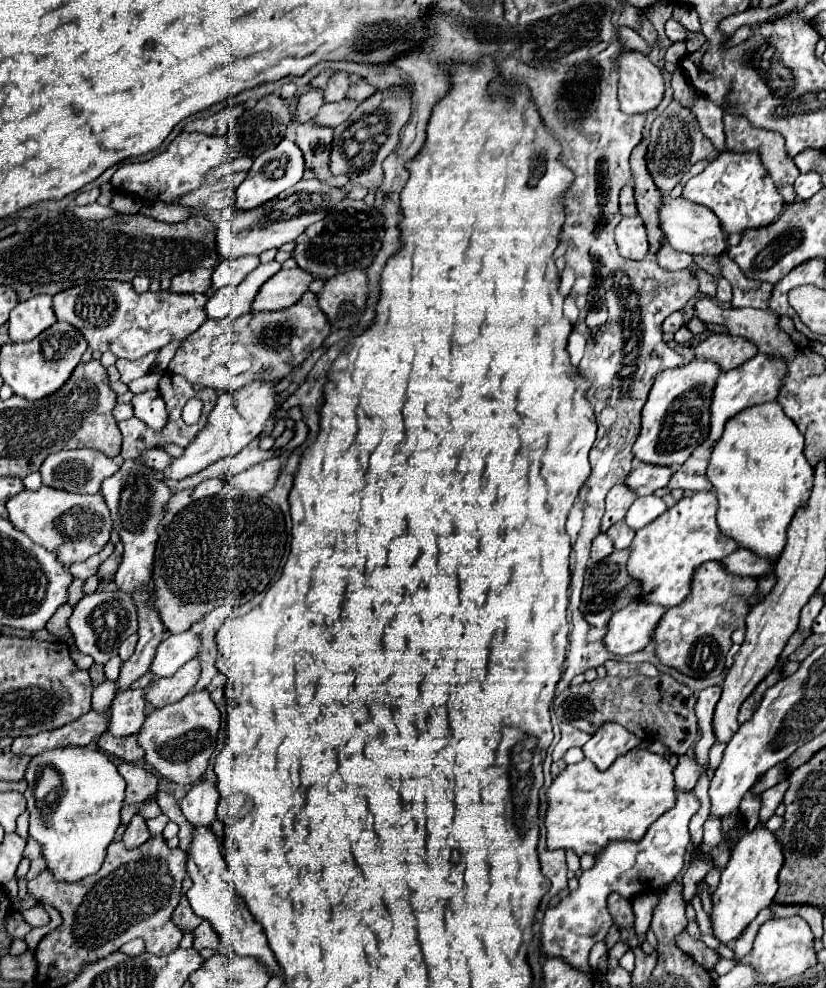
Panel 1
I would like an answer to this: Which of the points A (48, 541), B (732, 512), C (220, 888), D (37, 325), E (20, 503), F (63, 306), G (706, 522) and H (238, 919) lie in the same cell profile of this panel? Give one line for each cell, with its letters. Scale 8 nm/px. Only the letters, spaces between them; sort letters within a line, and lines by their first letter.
A E
B
C H
D
F
G

